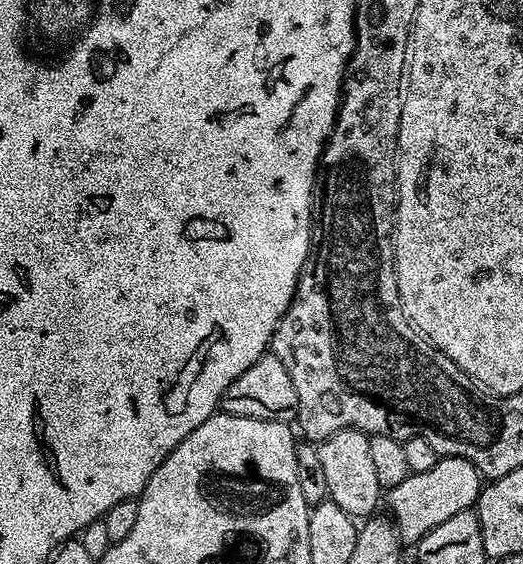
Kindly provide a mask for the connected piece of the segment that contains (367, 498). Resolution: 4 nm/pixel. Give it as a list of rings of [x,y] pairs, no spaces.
[[[341,430],[330,438],[317,443],[320,461],[324,467],[324,477],[328,483],[328,498],[355,520],[365,519],[373,515],[380,506],[382,485],[376,480],[376,471],[372,465],[368,444],[370,438],[361,430]]]

